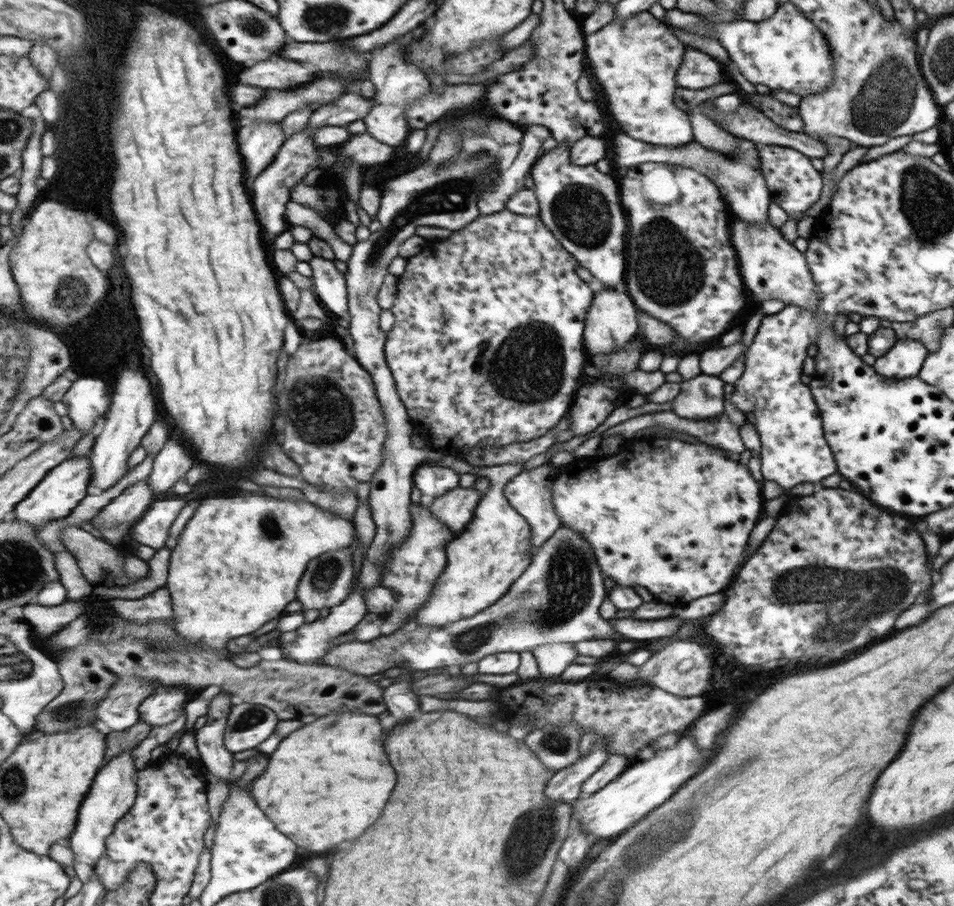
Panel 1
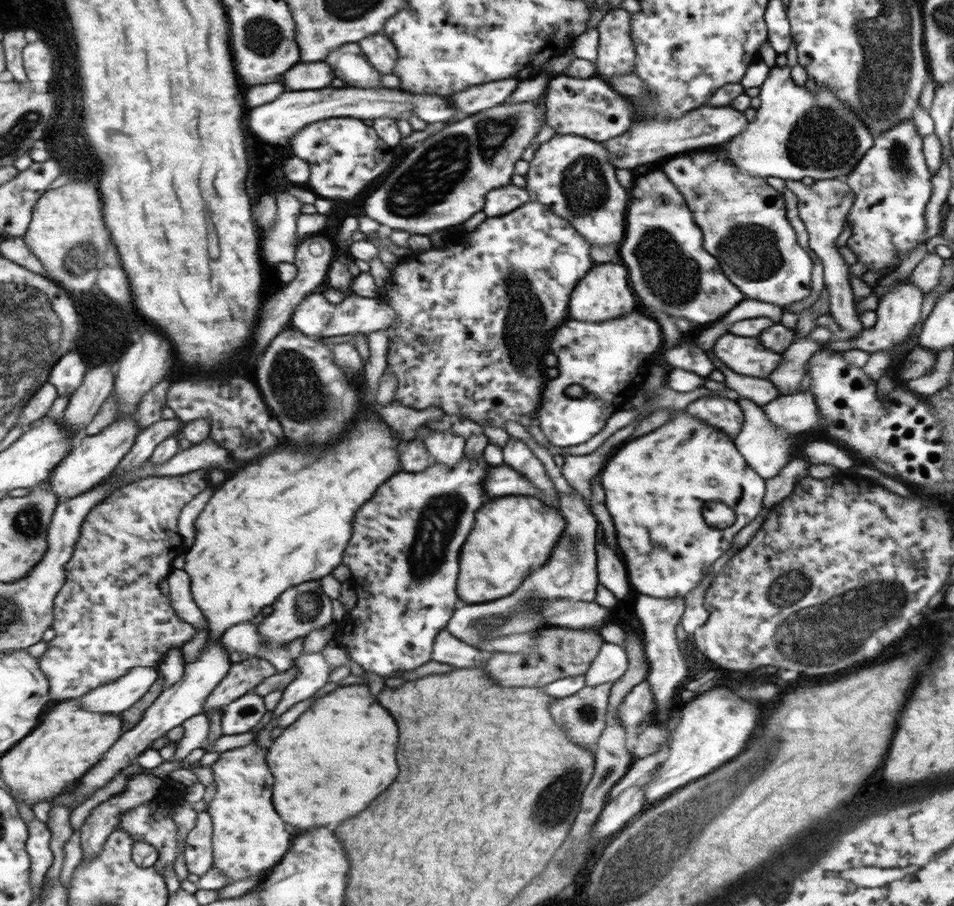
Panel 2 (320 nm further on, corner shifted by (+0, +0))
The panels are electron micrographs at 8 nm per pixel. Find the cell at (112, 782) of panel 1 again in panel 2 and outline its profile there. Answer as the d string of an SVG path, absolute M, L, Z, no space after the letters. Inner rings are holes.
M211 639L207 646L201 650L196 661L186 663L185 674L180 678L180 681L172 687L164 689L159 698L148 708L144 714L144 719L135 728L124 733L119 742L113 746L113 752L109 752L109 756L105 756L105 760L101 760L101 764L97 768L93 768L93 772L85 774L83 784L79 786L79 790L73 792L73 794L61 794L59 796L62 805L69 807L71 810L81 806L85 798L89 798L99 788L107 786L107 782L111 782L123 768L127 768L127 766L131 766L133 762L137 761L140 755L149 749L149 746L157 738L167 735L174 728L181 727L192 716L205 712L205 703L208 702L209 696L232 670L229 653L227 650L223 650L223 644L221 643L221 640L214 641Z

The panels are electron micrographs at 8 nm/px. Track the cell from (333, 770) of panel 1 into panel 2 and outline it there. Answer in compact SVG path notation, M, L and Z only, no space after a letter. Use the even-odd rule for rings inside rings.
M345 685L341 686L330 693L318 698L306 710L297 722L294 722L289 728L283 730L283 732L272 742L269 748L269 754L267 755L267 762L271 772L276 778L274 788L274 805L277 812L282 816L282 819L301 830L309 830L309 828L315 828L315 826L337 826L339 822L351 818L351 816L357 816L359 812L363 812L375 798L379 798L379 794L383 794L393 782L395 778L399 776L399 762L397 762L397 744L399 744L399 726L395 722L395 718L389 714L387 708L383 708L379 704L379 698L371 692L369 692L368 685Z

